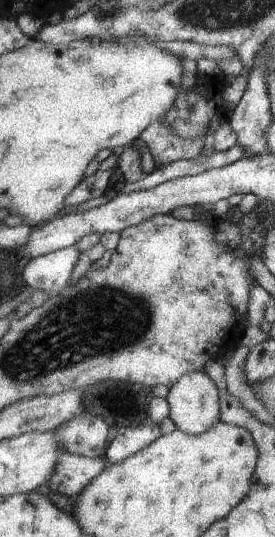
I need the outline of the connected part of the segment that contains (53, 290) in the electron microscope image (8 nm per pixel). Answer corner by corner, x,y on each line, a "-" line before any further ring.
72,244
52,253
32,258
19,265
26,285
32,289
57,296
72,281
72,271
80,255
79,247

